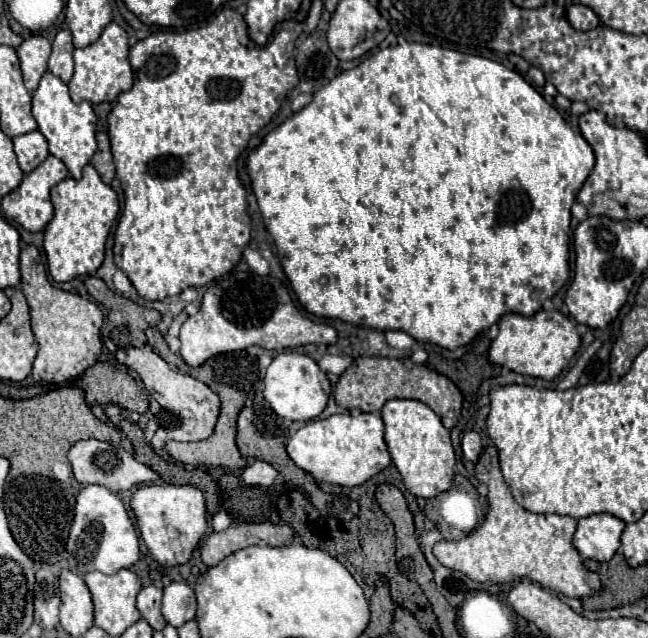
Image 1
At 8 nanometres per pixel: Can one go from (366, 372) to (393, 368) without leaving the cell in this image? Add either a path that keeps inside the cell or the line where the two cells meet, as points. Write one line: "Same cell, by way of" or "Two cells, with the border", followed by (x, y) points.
Same cell, by way of (379, 368)

